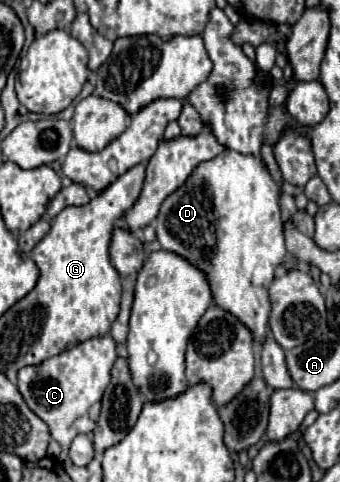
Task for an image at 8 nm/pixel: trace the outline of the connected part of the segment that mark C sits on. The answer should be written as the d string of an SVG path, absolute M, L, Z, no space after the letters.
M106 334L102 338L80 342L74 348L48 358L40 366L28 366L18 372L18 390L24 396L28 408L32 408L32 412L48 424L50 436L62 444L62 456L58 456L60 460L68 456L66 450L74 436L88 434L96 428L96 420L100 416L100 400L104 388L108 386L112 364L118 358L116 350L116 340Z

